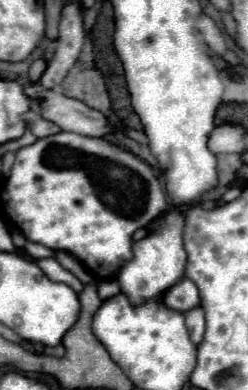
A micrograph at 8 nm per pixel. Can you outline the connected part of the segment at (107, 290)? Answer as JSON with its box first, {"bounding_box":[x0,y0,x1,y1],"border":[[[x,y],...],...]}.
{"bounding_box":[96,278,122,300],"border":[[[116,278],[100,280],[100,282],[98,282],[98,288],[96,288],[96,292],[98,292],[98,296],[100,296],[102,300],[108,300],[108,298],[120,294],[120,290],[122,290],[122,288],[120,288],[120,284],[118,284]]]}

